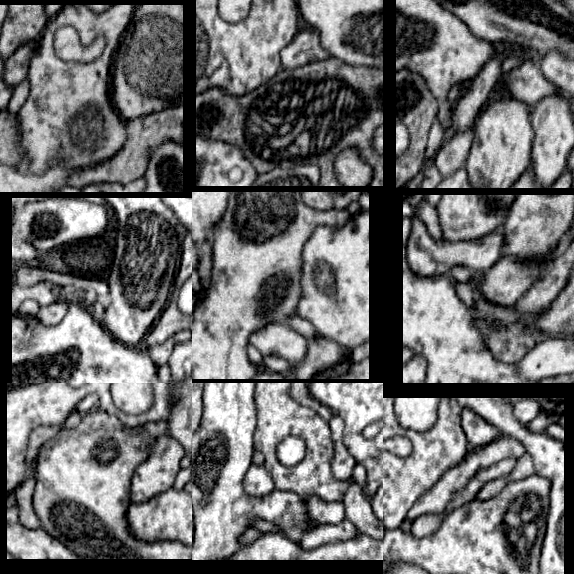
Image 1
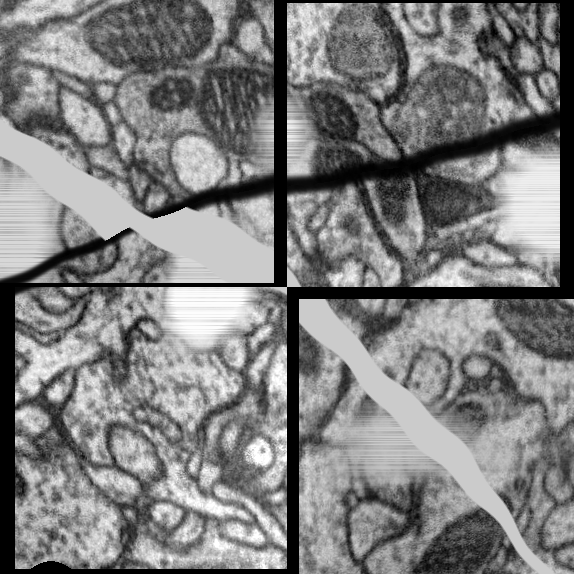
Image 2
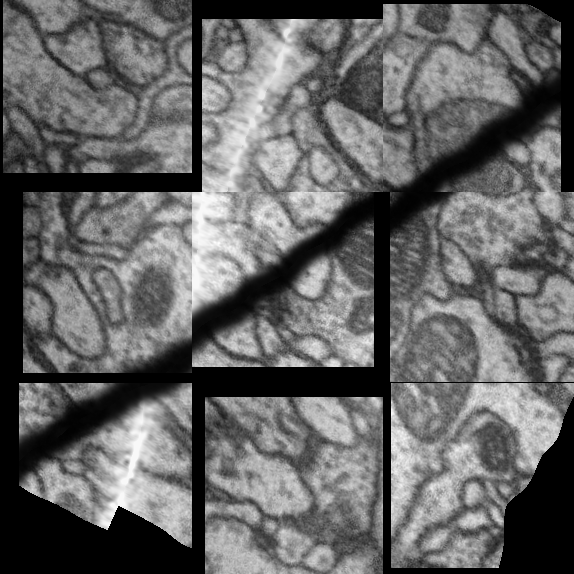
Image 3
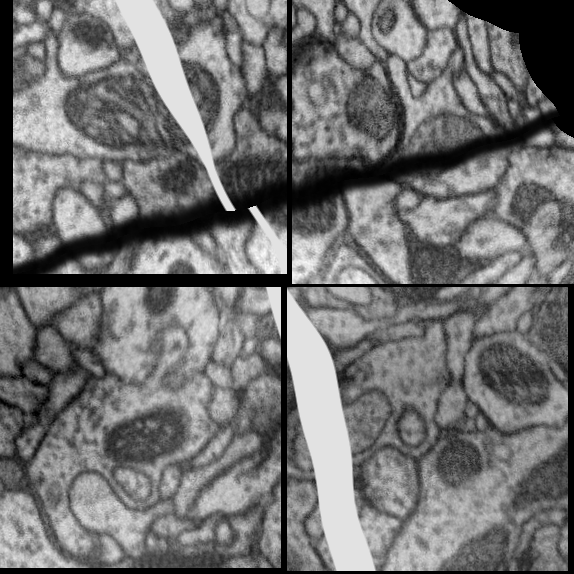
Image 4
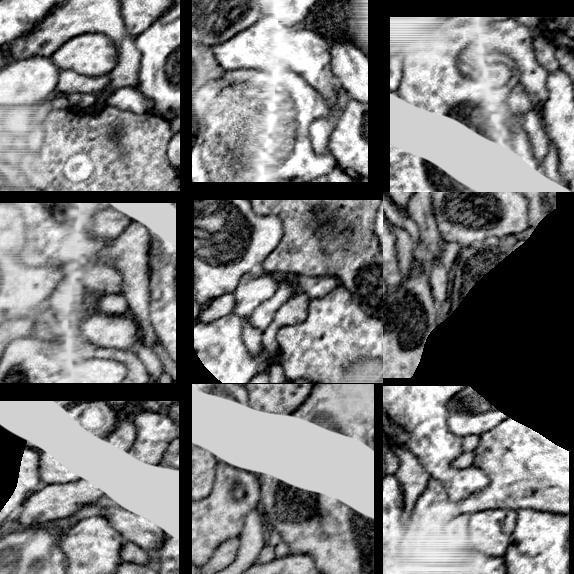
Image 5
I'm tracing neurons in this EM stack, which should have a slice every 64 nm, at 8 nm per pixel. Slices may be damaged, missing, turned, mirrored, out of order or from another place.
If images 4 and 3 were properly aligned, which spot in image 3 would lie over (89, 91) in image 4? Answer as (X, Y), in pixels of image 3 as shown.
(441, 421)

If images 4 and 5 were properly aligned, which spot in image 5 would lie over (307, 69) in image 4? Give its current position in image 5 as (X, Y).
(286, 353)

